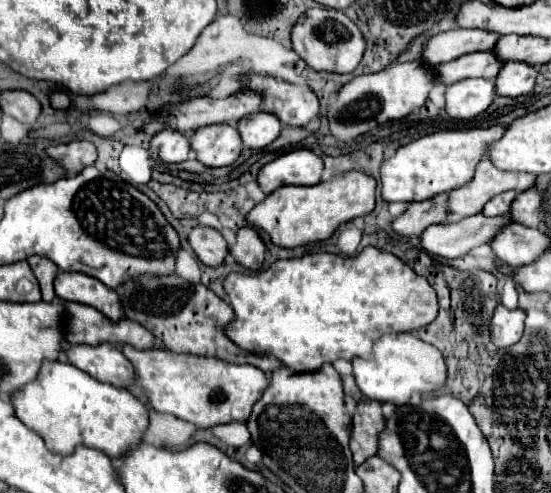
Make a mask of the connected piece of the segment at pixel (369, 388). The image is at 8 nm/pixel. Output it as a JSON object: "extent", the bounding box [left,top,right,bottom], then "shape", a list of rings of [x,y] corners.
{"extent":[352,332,446,404],"shape":[[[412,332],[382,336],[374,344],[374,356],[370,360],[354,358],[352,370],[354,370],[354,380],[366,398],[378,402],[392,402],[392,404],[408,404],[414,392],[418,394],[434,392],[446,380],[446,364],[442,352],[422,342]]]}

